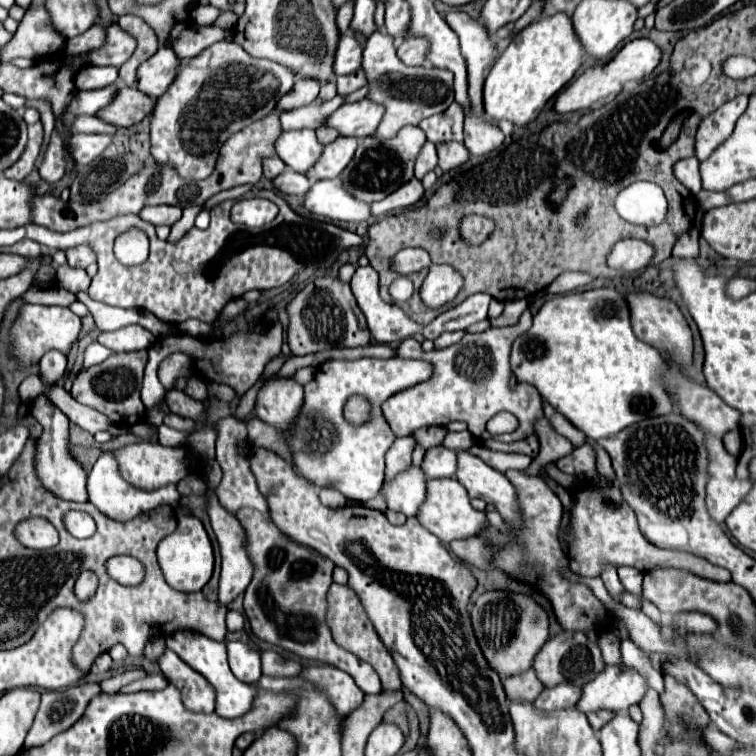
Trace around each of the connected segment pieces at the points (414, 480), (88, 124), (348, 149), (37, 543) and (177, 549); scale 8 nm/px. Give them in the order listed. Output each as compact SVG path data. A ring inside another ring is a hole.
M418 467L400 473L392 483L384 485L388 509L416 517L426 499L426 475Z
M78 117L76 119L76 131L78 133L108 133L114 135L118 127L98 119L98 117Z
M338 137L336 141L328 143L324 147L324 153L322 153L316 169L312 173L308 173L308 177L314 177L314 179L338 177L346 169L346 165L352 161L356 147L358 147L356 137Z
M40 517L24 519L20 527L16 527L16 537L30 549L50 549L58 545L58 531L54 525Z
M180 513L176 517L178 517L176 531L164 537L158 545L158 563L170 587L174 587L176 591L188 591L188 593L200 591L212 577L212 569L214 569L212 543L200 519L192 515L180 515Z

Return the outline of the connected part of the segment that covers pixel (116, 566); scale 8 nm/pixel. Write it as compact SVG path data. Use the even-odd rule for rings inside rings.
M118 555L106 561L108 575L122 585L138 585L144 579L144 567L128 555Z

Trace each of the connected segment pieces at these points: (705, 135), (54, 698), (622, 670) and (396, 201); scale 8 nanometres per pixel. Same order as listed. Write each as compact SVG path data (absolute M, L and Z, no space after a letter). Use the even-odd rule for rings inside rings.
M740 95L728 103L724 103L720 109L708 115L700 123L700 129L696 133L696 157L698 161L706 161L734 131L734 125L738 117L746 111L748 97Z
M84 683L42 693L42 703L28 731L24 747L44 745L54 735L66 731L82 717L90 699L94 699L96 695L100 695L98 683Z
M606 665L598 677L594 681L590 681L588 685L584 685L584 697L580 697L578 701L578 709L588 713L588 711L596 711L596 709L610 709L610 711L628 711L628 707L638 705L642 701L642 697L646 695L646 691L650 689L646 677L636 671L634 667L628 665Z
M412 179L408 185L402 185L396 193L390 193L384 201L374 203L372 205L372 211L376 213L376 217L390 215L394 211L404 211L404 209L416 205L422 197L424 197L422 183L418 179Z

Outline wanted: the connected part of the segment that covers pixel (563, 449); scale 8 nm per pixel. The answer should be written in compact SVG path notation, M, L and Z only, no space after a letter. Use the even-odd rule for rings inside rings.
M540 417L540 419L534 423L534 433L536 433L538 441L540 441L540 453L538 453L538 457L532 461L532 465L528 467L528 471L530 471L532 475L538 473L538 469L544 467L546 463L552 463L552 461L560 459L560 457L572 453L572 449L574 449L572 443L570 443L564 435L560 435L560 433L552 427L552 423L550 423L546 417Z

